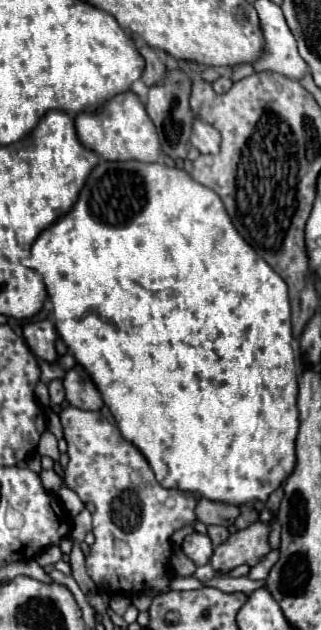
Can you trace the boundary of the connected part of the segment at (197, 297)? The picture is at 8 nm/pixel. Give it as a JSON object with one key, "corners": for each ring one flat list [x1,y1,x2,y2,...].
{"corners":[[100,160,90,172,80,196,70,212,46,228,32,244,24,266,42,274,48,296,54,306,54,326,76,362,92,376,104,404,110,408,122,436,140,448,150,460,158,482,166,488,198,492,216,502,234,502,234,506,252,504,274,492,294,470,294,442,298,434,299,363,293,348,291,306,286,282,254,252,236,232,220,196,196,182,186,170,160,162,110,162]]}

